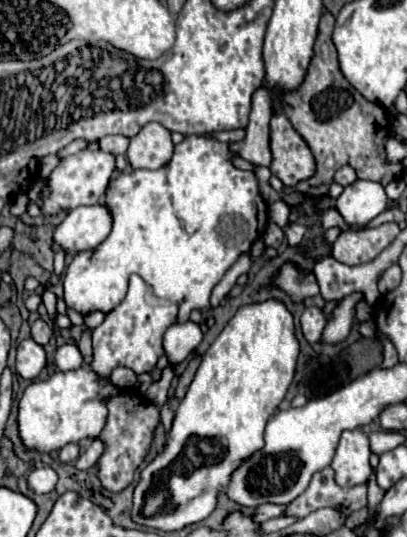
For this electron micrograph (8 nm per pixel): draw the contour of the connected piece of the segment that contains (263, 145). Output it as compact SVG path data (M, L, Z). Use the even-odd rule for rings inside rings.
M258 88L252 96L250 122L246 134L238 142L230 142L230 150L254 166L270 166L270 118L272 118L272 96L266 88Z

